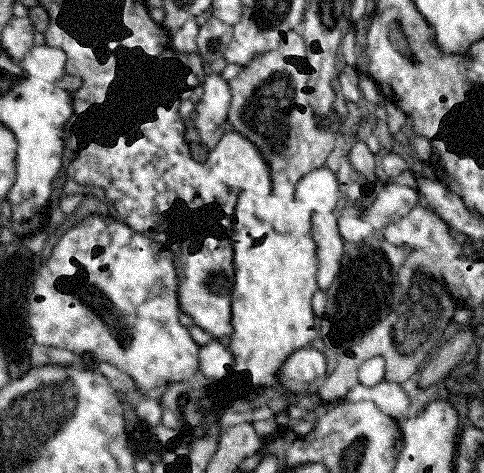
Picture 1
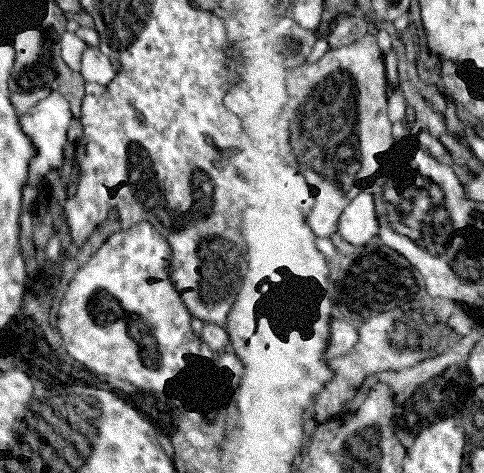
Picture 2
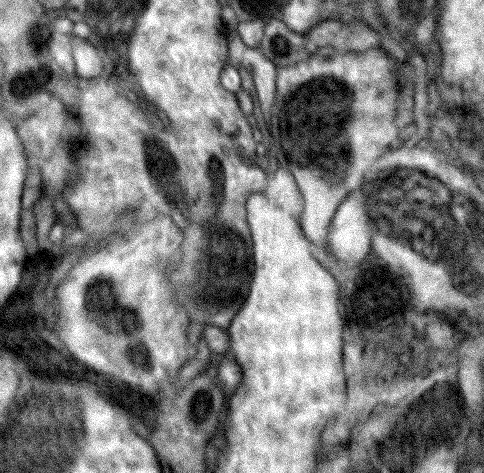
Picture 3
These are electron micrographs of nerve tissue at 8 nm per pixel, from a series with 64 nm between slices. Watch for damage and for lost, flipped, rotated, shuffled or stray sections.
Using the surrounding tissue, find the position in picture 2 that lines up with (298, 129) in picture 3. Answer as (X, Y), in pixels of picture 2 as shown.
(312, 134)

